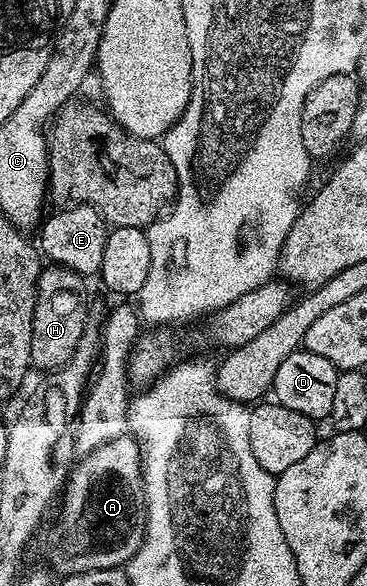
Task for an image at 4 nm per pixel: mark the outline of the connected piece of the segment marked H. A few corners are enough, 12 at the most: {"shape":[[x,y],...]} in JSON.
{"shape":[[83,275],[38,278],[30,364],[60,370],[88,321]]}

